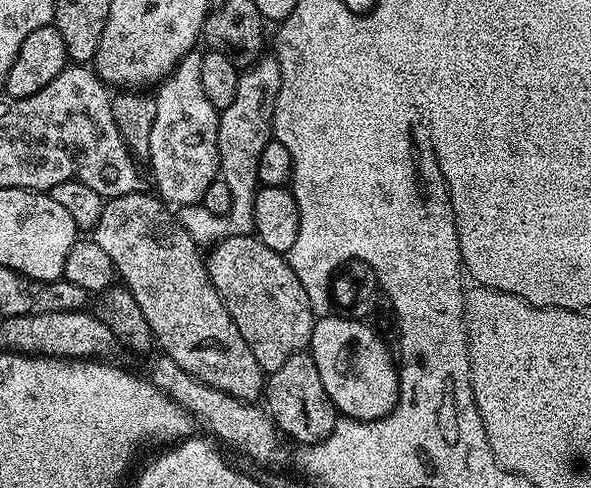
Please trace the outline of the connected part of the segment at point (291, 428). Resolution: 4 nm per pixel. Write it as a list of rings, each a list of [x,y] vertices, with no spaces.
[[[308,351],[295,353],[279,370],[268,373],[263,393],[263,404],[273,423],[290,441],[298,440],[298,445],[318,444],[333,432],[339,419],[337,407],[331,402],[323,381],[319,379],[319,366],[315,366]]]

